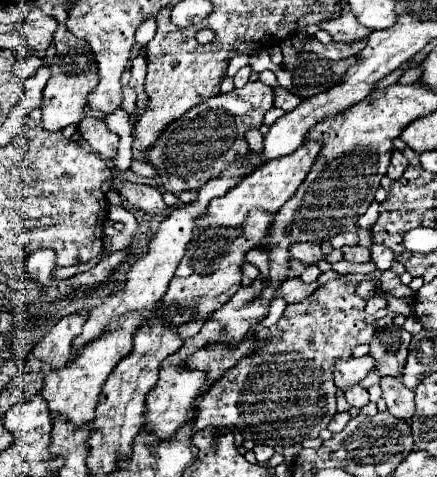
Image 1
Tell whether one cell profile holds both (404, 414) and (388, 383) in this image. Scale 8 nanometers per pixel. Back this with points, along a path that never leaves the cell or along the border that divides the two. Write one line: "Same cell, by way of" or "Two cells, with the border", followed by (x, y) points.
Same cell, by way of (397, 385)

